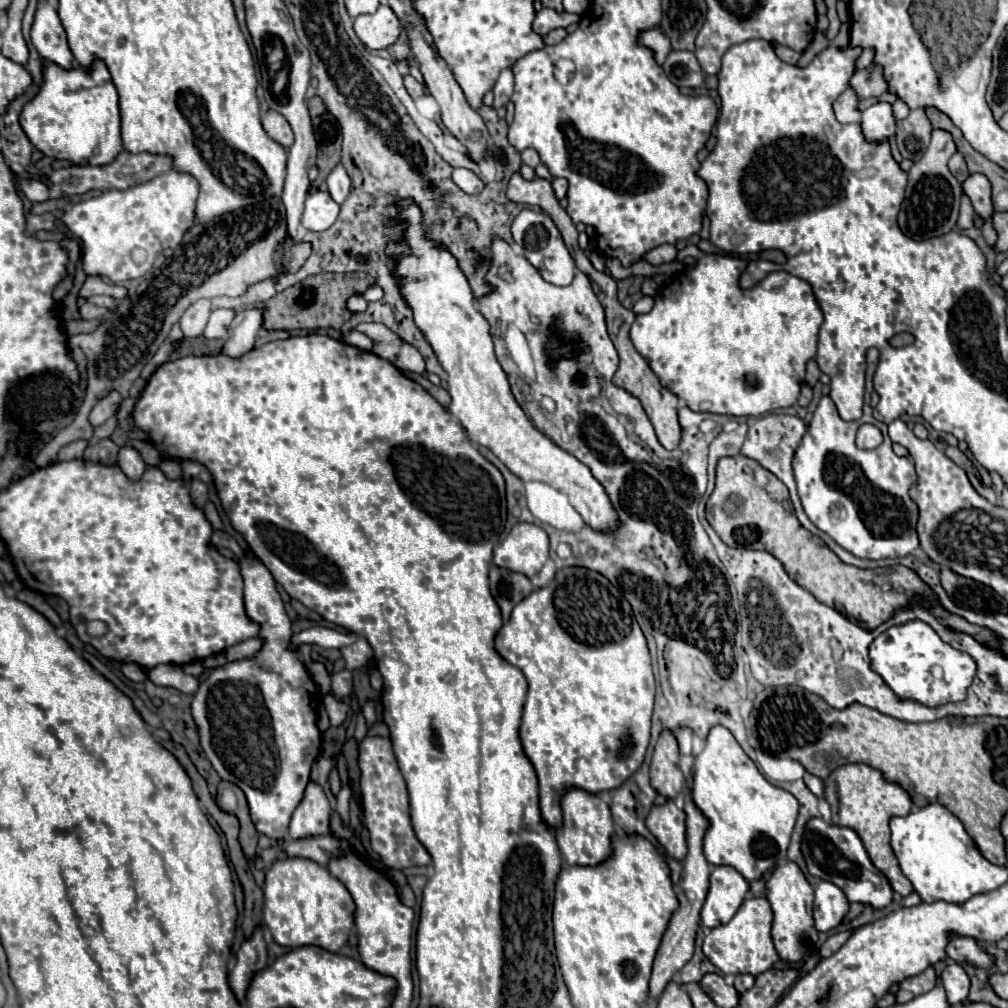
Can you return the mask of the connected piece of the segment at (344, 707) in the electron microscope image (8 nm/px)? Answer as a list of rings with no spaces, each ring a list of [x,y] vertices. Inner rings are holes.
[[[329,693],[324,697],[324,707],[328,711],[331,726],[337,727],[343,724],[348,713],[348,705],[346,703],[336,701],[336,698]]]

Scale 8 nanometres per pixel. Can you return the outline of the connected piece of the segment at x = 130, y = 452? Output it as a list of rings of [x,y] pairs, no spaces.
[[[120,447],[118,465],[134,481],[140,479],[142,473],[144,473],[144,469],[146,469],[146,463],[142,461],[142,455],[134,447]]]

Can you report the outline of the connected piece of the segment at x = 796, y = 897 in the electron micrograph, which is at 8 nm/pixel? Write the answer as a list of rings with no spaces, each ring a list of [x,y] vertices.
[[[792,861],[786,865],[780,865],[774,869],[772,877],[766,883],[766,897],[774,911],[774,923],[772,923],[772,935],[774,945],[782,961],[786,963],[798,963],[810,947],[818,941],[818,931],[814,929],[812,919],[812,905],[814,905],[814,889],[808,885],[806,877],[802,875],[800,867]]]

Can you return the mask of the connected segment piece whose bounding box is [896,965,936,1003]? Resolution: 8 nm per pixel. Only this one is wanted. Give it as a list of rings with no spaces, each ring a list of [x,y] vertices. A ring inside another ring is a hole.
[[[930,965],[926,971],[914,975],[914,977],[908,977],[900,983],[900,989],[896,993],[896,1001],[898,1003],[904,1003],[904,1001],[910,1001],[912,997],[920,995],[920,993],[926,993],[928,989],[932,989],[936,985],[936,973],[934,973],[934,967]]]

